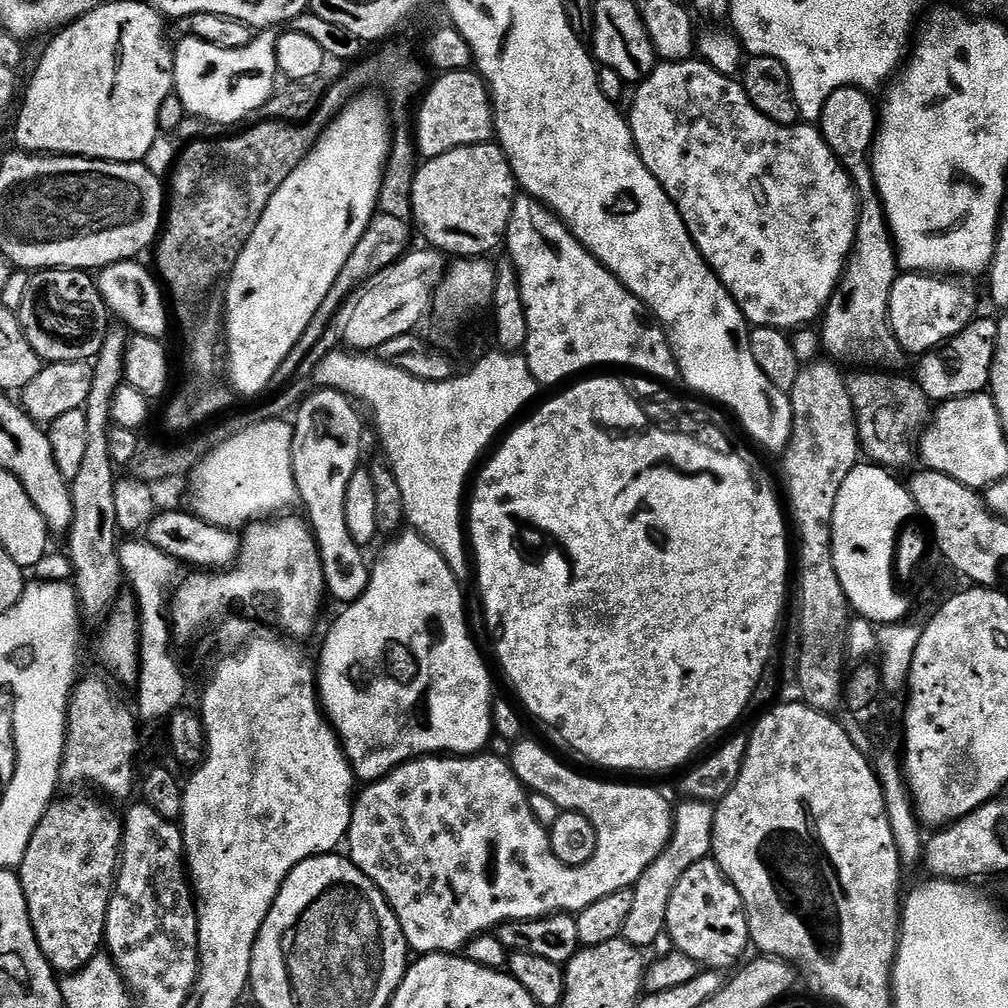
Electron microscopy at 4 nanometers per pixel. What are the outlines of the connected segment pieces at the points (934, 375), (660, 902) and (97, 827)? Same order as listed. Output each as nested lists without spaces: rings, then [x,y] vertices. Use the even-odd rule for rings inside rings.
[[[977,318],[965,326],[961,335],[947,344],[925,352],[919,357],[920,365],[916,368],[914,379],[928,395],[929,401],[943,402],[977,396],[987,389],[990,382],[990,366],[994,366],[994,350],[998,342],[998,323],[995,319]]]
[[[681,799],[681,804],[675,805],[672,813],[672,838],[668,842],[667,848],[661,851],[660,856],[651,864],[649,868],[643,869],[637,875],[632,888],[632,901],[630,902],[630,912],[626,914],[624,922],[624,931],[622,939],[630,942],[635,948],[648,950],[656,943],[656,939],[666,932],[666,910],[670,902],[670,894],[674,890],[674,886],[678,882],[678,878],[682,878],[682,874],[686,874],[686,870],[690,866],[694,866],[694,862],[699,860],[707,860],[712,856],[712,835],[714,834],[714,822],[716,821],[715,807],[701,800]]]
[[[88,795],[92,796],[53,799],[33,830],[18,869],[36,941],[60,974],[76,972],[101,951],[108,898],[118,867],[121,817],[99,795]]]

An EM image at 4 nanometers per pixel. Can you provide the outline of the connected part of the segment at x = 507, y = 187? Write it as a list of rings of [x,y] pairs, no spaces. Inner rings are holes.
[[[499,143],[451,148],[441,156],[427,157],[417,167],[412,220],[433,249],[456,256],[452,258],[484,258],[505,243],[517,195],[516,175]]]

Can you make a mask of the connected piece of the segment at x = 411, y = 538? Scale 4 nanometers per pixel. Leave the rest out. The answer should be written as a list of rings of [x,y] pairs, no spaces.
[[[404,530],[395,538],[389,539],[388,545],[370,568],[368,585],[354,603],[347,605],[344,612],[332,624],[332,629],[328,632],[328,637],[324,640],[324,649],[318,655],[318,671],[316,673],[316,687],[318,689],[318,699],[320,707],[328,718],[332,729],[340,737],[340,746],[348,756],[348,764],[352,767],[353,777],[357,781],[371,782],[380,780],[388,775],[392,769],[399,764],[406,764],[410,760],[421,756],[433,754],[451,754],[454,756],[470,756],[480,754],[485,751],[488,739],[493,739],[492,730],[492,680],[488,677],[488,668],[484,665],[484,660],[480,657],[480,652],[476,649],[476,644],[472,641],[472,636],[468,633],[468,616],[464,613],[464,592],[461,581],[454,578],[450,566],[446,566],[446,558],[434,550],[434,546],[425,538],[419,536],[417,532]]]

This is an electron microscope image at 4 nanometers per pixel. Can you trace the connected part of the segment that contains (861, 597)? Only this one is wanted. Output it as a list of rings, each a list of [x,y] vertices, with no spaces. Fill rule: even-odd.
[[[860,462],[850,474],[846,474],[846,482],[842,482],[842,490],[838,490],[838,502],[834,502],[834,518],[832,519],[832,553],[834,554],[834,570],[838,574],[838,582],[842,582],[842,590],[848,599],[849,609],[859,619],[867,620],[873,626],[899,624],[909,615],[910,609],[892,592],[892,584],[888,584],[888,556],[892,556],[892,532],[896,532],[896,524],[917,508],[909,489],[895,480],[889,469],[880,467],[875,462]]]

